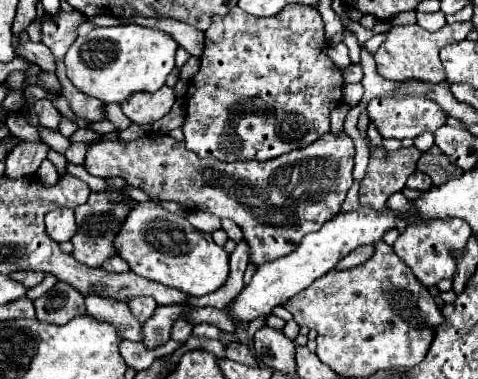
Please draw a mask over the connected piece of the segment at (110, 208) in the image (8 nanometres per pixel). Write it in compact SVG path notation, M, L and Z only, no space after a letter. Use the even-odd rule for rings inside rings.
M109 190L109 192L101 192L101 194L91 194L89 200L75 208L75 220L77 220L77 234L71 238L71 244L75 246L73 250L73 258L77 262L83 262L87 266L101 266L107 258L115 256L117 250L113 246L113 238L115 234L119 232L121 224L125 222L129 210L135 206L135 204L123 204L123 202L117 202L113 204L111 200L115 198L121 198L123 194L119 194L117 190Z

